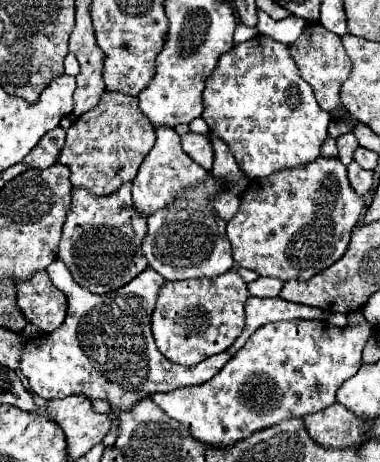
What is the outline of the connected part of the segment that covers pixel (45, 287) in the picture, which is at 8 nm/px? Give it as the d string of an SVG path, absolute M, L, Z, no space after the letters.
M46 271L36 273L28 283L18 285L18 307L30 323L36 323L42 331L50 333L64 323L68 303L66 295L58 291L48 279Z

